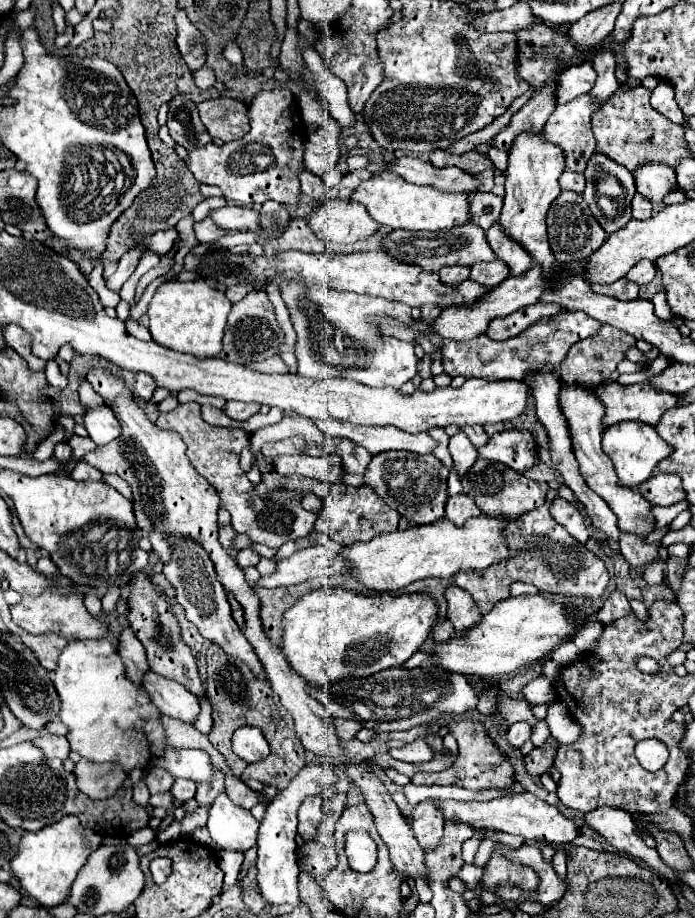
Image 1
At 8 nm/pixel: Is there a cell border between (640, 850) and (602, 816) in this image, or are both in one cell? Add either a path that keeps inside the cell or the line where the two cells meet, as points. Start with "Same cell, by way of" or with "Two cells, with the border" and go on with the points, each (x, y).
Same cell, by way of (621, 837)

